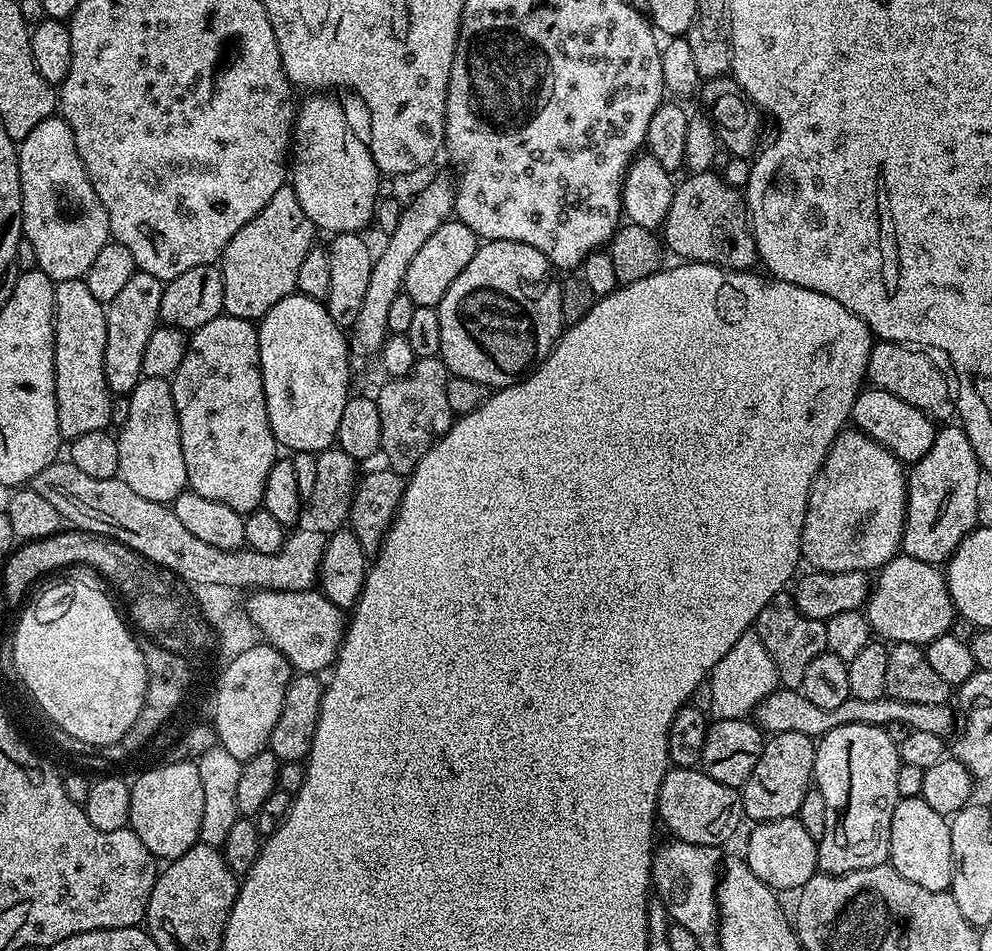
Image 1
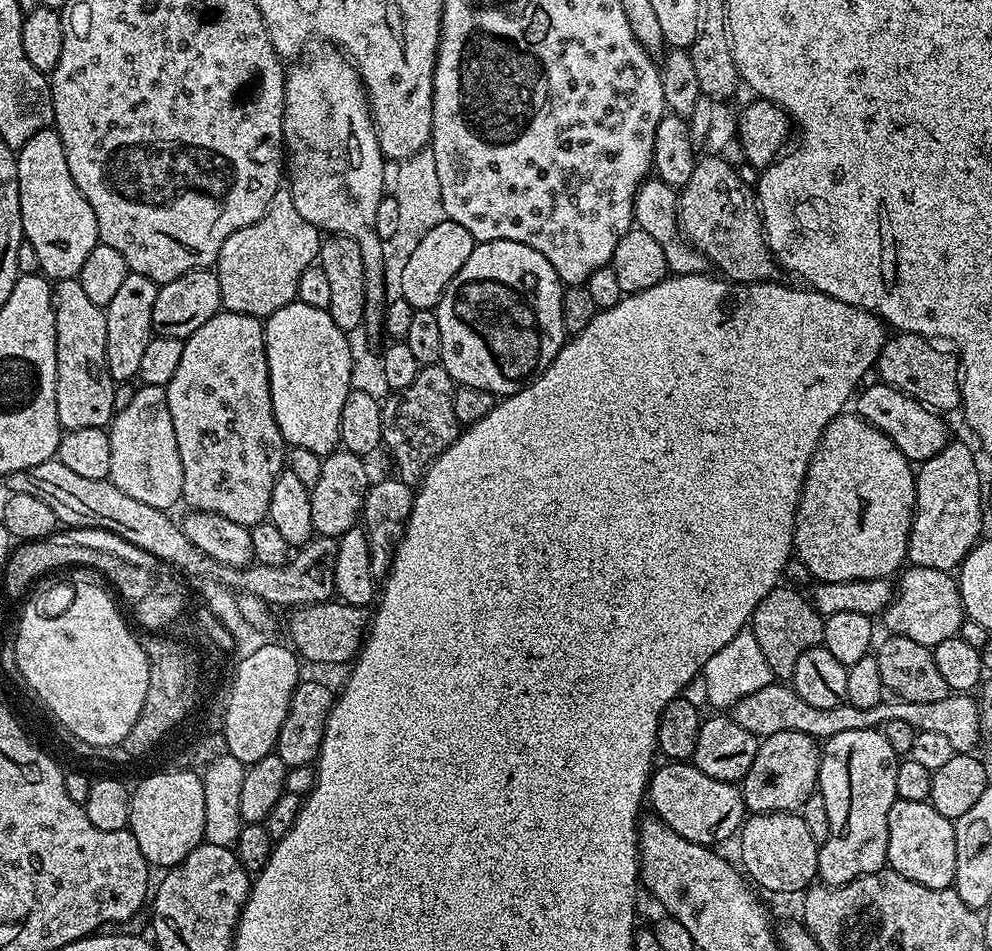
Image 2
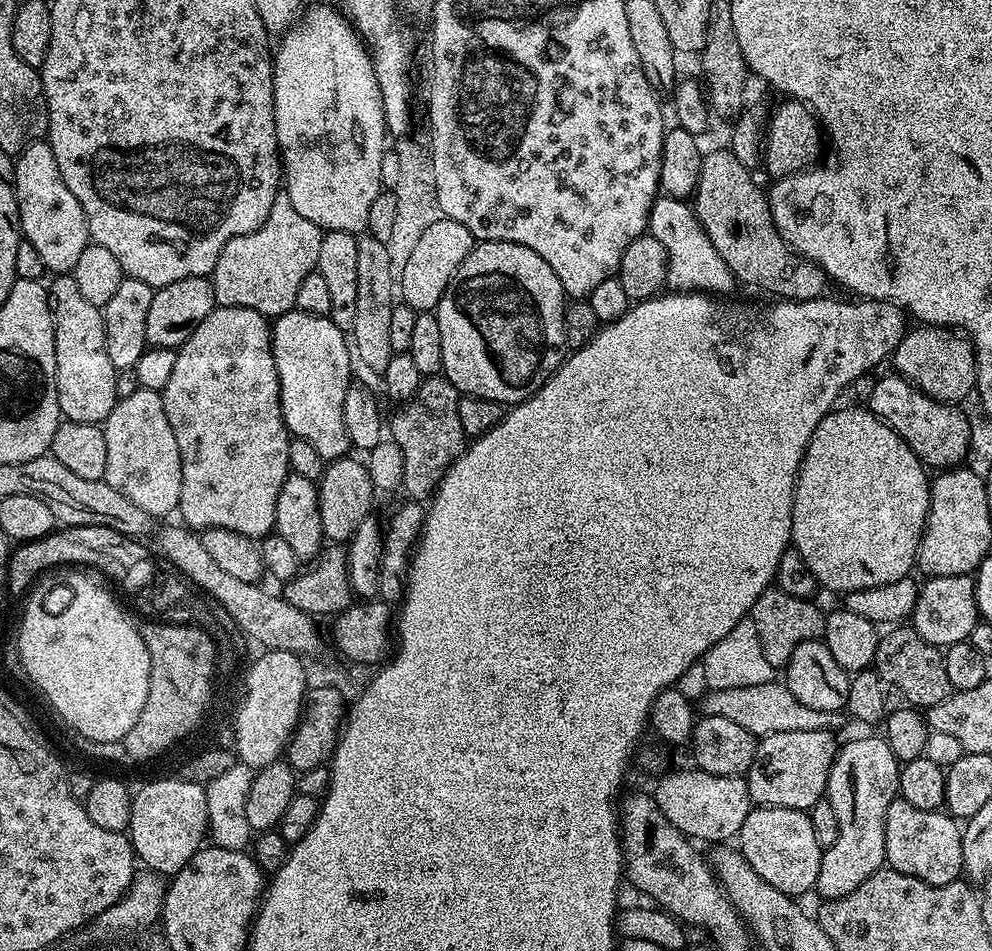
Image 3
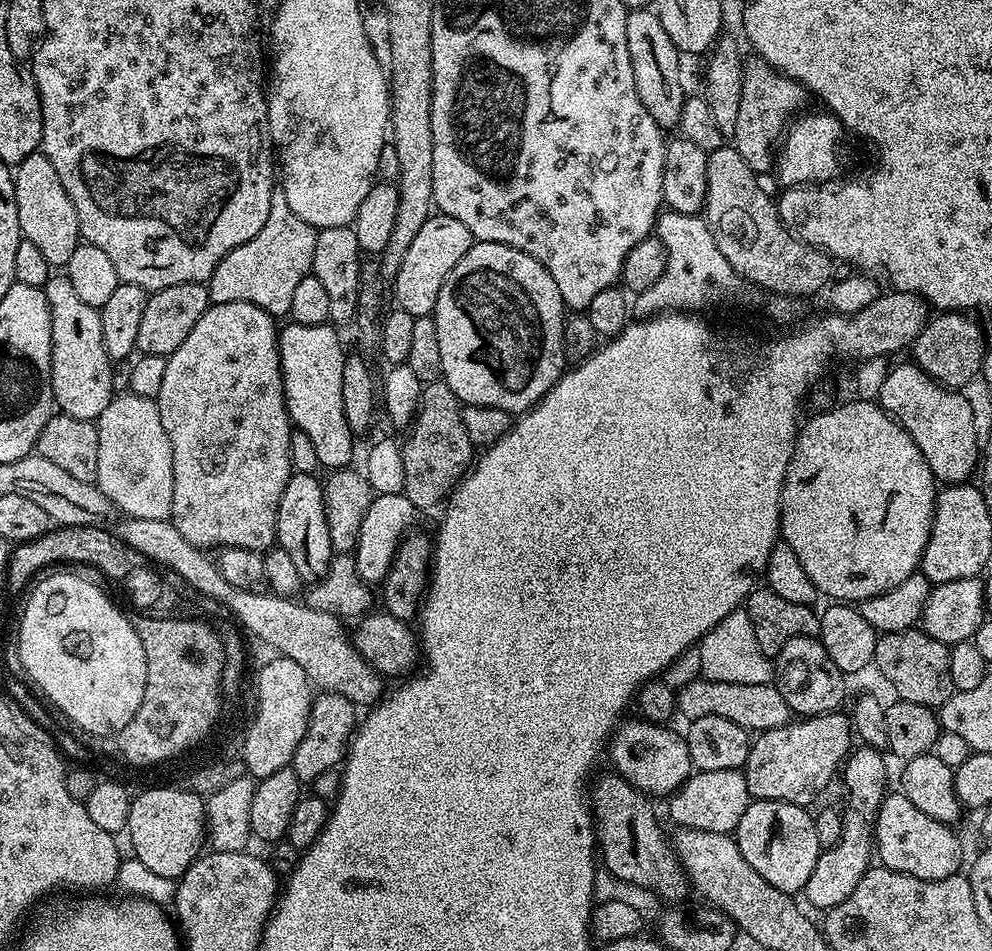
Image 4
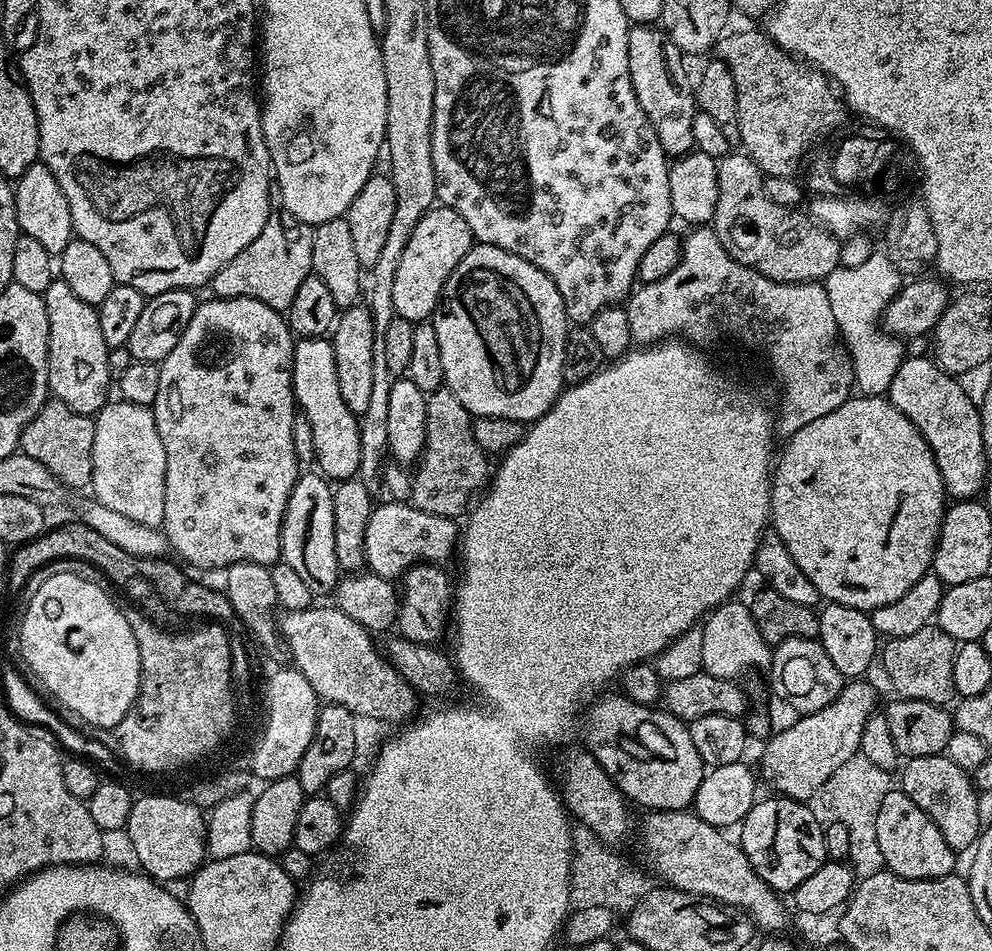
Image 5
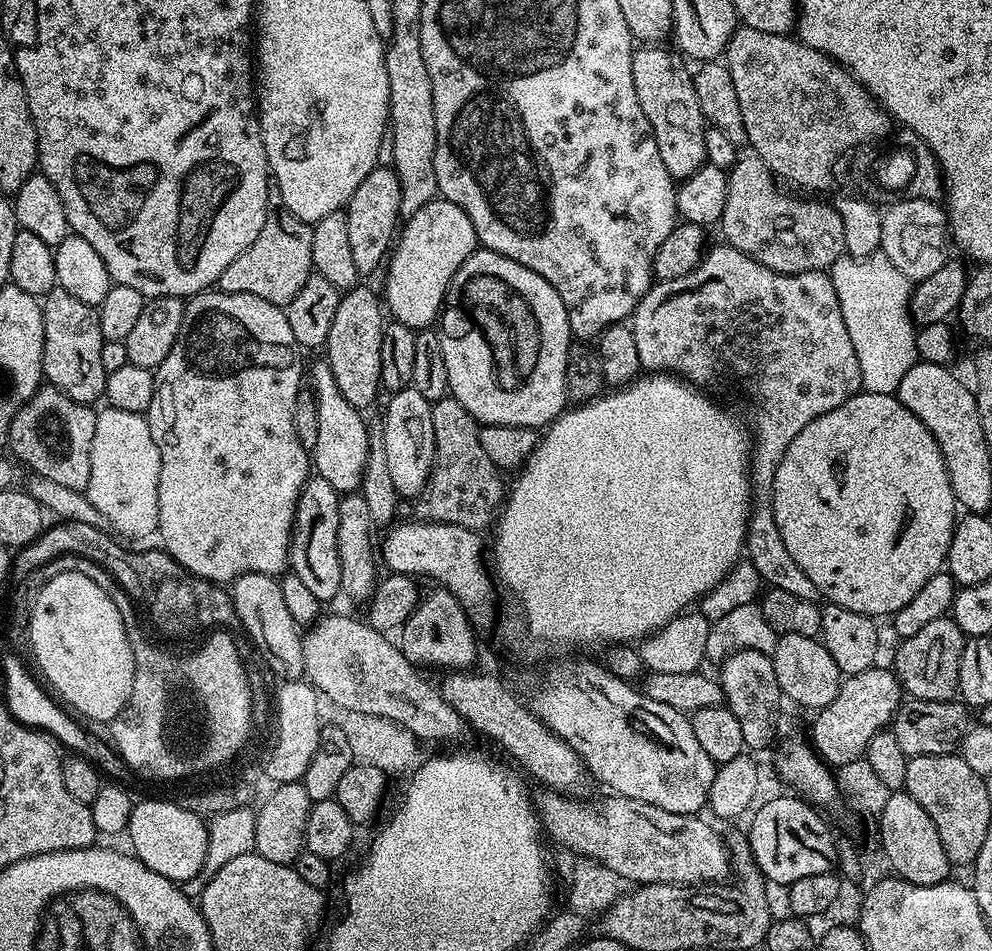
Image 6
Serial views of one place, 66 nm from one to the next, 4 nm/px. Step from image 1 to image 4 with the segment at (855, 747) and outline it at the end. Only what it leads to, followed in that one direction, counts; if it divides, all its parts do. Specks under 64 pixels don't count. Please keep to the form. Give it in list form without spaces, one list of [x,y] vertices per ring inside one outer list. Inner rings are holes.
[[[867,746],[857,747],[847,757],[842,768],[842,780],[848,787],[848,809],[843,809],[844,833],[842,838],[827,850],[821,851],[818,862],[814,868],[814,874],[806,882],[802,890],[805,896],[816,908],[831,910],[837,908],[850,894],[854,894],[854,886],[868,873],[870,858],[874,852],[874,821],[876,811],[884,800],[886,789],[884,789],[884,760],[879,751]]]

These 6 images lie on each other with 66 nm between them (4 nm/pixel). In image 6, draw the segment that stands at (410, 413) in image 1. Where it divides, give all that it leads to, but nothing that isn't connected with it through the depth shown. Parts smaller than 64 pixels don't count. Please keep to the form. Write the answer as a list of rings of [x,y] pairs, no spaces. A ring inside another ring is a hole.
[[[446,395],[432,405],[432,421],[434,422],[434,462],[432,473],[428,476],[426,486],[415,497],[415,519],[442,522],[454,526],[466,526],[470,530],[480,532],[484,528],[491,529],[494,521],[506,499],[506,480],[502,477],[501,469],[490,462],[486,450],[482,450],[482,442],[478,442],[481,425],[452,395]]]

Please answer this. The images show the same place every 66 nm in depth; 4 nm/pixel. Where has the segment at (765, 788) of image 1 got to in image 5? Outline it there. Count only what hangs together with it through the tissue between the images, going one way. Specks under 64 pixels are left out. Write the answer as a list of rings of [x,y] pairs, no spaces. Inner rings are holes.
[[[860,678],[853,679],[845,683],[844,688],[828,706],[822,707],[816,713],[801,715],[796,718],[789,728],[784,728],[780,733],[768,736],[764,745],[764,753],[760,756],[760,768],[758,776],[773,789],[773,793],[787,796],[789,800],[807,802],[812,794],[833,774],[838,766],[845,765],[850,758],[860,750],[862,742],[862,730],[866,726],[868,719],[877,711],[876,692],[865,681]]]

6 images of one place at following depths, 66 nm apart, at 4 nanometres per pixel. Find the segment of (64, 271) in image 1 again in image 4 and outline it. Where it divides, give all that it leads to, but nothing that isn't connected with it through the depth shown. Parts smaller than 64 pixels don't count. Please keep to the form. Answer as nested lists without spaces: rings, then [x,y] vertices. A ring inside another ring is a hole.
[[[37,150],[31,152],[21,164],[15,165],[14,179],[21,237],[34,242],[34,246],[42,250],[48,264],[67,265],[70,254],[74,254],[74,250],[82,242],[82,237],[74,202],[70,202],[70,194],[66,194],[62,182],[58,182],[54,166],[50,166],[43,151]]]

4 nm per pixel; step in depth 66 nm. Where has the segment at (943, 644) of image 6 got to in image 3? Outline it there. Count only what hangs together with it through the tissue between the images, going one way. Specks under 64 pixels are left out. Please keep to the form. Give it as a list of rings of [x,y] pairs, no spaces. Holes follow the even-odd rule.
[[[896,626],[881,635],[876,647],[874,670],[880,675],[880,679],[884,681],[889,689],[897,688],[908,699],[907,703],[909,705],[920,710],[934,707],[938,702],[945,700],[947,696],[951,696],[954,691],[950,678],[946,678],[944,652],[937,648],[935,644],[926,642],[926,638],[922,638],[916,632],[916,629],[911,626]]]

